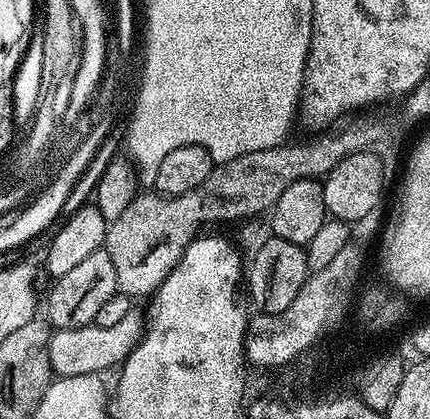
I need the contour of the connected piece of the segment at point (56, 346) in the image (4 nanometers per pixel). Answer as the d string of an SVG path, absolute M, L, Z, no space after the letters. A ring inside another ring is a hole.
M135 308L131 309L129 316L124 316L120 322L113 324L113 328L101 328L92 324L72 330L55 330L49 340L51 373L60 378L68 378L86 374L102 375L103 370L114 371L133 352L140 337L141 314Z

